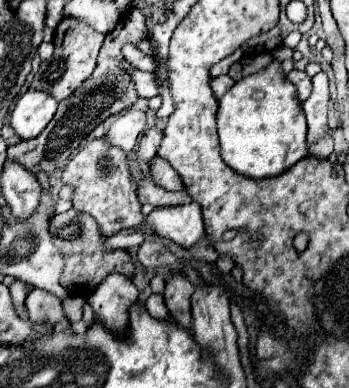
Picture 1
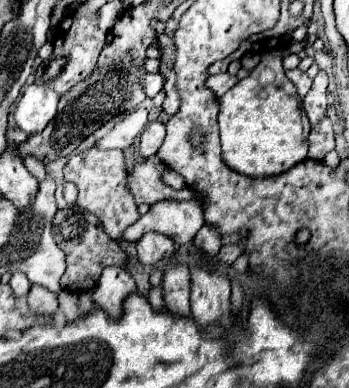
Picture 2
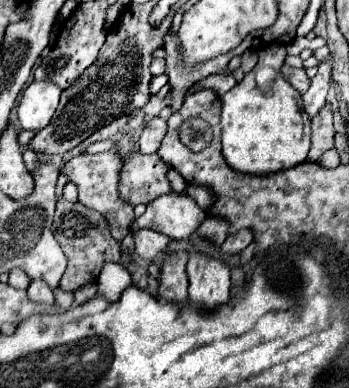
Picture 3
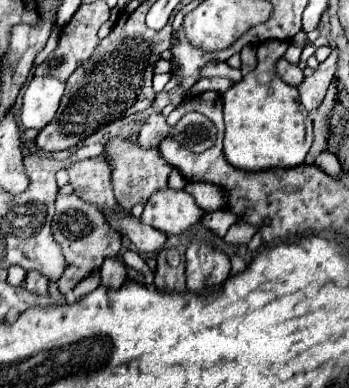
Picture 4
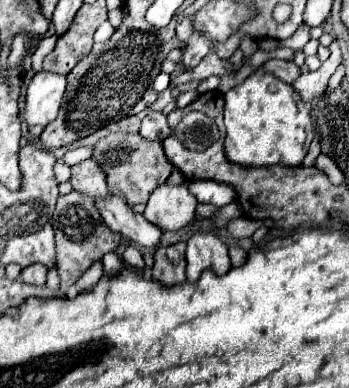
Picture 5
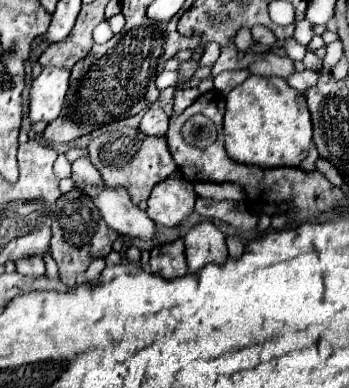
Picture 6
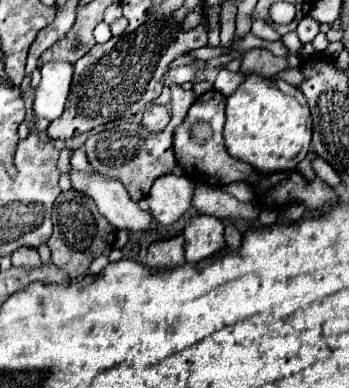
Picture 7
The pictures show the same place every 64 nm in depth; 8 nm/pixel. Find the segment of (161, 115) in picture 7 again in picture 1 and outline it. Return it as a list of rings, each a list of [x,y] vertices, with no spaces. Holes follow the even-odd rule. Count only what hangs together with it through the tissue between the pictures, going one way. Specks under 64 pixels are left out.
[[[156,126],[150,128],[150,130],[146,130],[144,136],[142,136],[142,140],[140,140],[140,146],[138,146],[138,158],[144,160],[144,162],[150,162],[156,156],[158,148],[160,148],[162,136],[164,136],[162,130],[158,130]]]

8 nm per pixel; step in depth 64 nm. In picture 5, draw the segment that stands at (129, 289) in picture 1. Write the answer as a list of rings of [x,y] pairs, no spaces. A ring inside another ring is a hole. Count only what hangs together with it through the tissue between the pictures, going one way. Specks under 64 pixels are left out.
[[[116,252],[106,254],[106,256],[102,258],[102,264],[104,264],[104,272],[106,272],[106,274],[116,274],[116,272],[124,266],[122,258],[120,258]]]

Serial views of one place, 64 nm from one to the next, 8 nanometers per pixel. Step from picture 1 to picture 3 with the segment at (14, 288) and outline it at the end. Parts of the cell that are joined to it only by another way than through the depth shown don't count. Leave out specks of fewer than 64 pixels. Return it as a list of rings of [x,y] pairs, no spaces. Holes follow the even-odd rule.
[[[14,268],[14,270],[10,270],[10,280],[8,280],[14,288],[26,288],[28,284],[30,284],[30,278],[28,278],[28,274],[24,272],[24,270],[20,270],[20,268]]]

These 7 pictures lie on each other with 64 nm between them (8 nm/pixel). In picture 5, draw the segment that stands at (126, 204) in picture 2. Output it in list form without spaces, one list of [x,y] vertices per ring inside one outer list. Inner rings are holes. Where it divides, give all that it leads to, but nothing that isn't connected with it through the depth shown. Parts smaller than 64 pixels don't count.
[[[88,158],[76,166],[72,166],[72,178],[70,178],[74,190],[84,192],[88,196],[106,196],[110,194],[106,186],[106,176],[98,168],[96,160]]]

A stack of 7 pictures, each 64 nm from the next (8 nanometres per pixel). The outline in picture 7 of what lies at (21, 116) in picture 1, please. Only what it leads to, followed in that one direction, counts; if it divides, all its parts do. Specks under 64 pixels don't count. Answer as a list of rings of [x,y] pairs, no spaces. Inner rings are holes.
[[[46,62],[42,66],[42,80],[36,88],[34,116],[56,120],[64,112],[66,98],[70,94],[72,82],[70,62]]]

